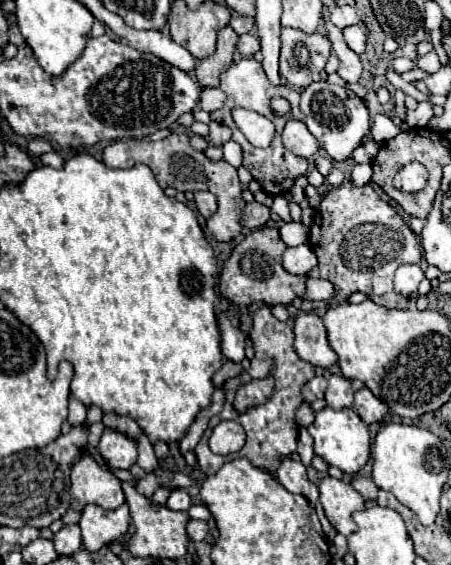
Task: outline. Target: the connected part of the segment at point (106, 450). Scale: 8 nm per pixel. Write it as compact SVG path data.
M110 427L104 429L98 449L104 461L114 469L130 469L138 459L138 441Z

